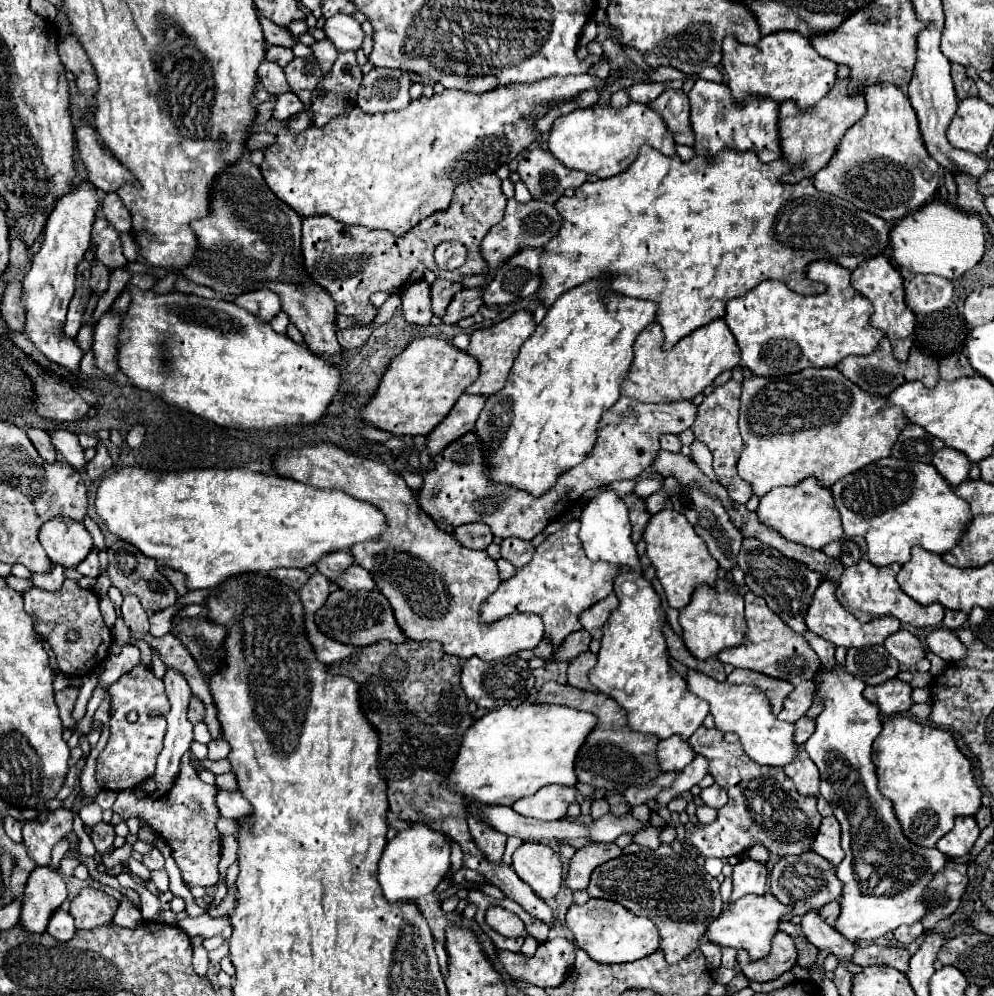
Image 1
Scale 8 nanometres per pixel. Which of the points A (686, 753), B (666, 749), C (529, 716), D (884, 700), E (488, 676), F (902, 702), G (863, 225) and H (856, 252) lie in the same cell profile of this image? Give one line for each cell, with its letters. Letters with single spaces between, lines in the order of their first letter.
A B
C
D F
E
G H

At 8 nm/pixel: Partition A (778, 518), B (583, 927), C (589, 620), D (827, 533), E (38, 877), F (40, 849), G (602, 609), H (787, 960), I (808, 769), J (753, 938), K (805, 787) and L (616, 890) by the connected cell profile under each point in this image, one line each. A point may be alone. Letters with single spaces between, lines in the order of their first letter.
A D
B
C G
E
F
H
I K
J
L

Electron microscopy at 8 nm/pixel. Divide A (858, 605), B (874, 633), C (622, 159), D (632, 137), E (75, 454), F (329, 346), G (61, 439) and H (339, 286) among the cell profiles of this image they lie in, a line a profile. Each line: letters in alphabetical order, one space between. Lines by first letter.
A
B
C D
E G
F
H

